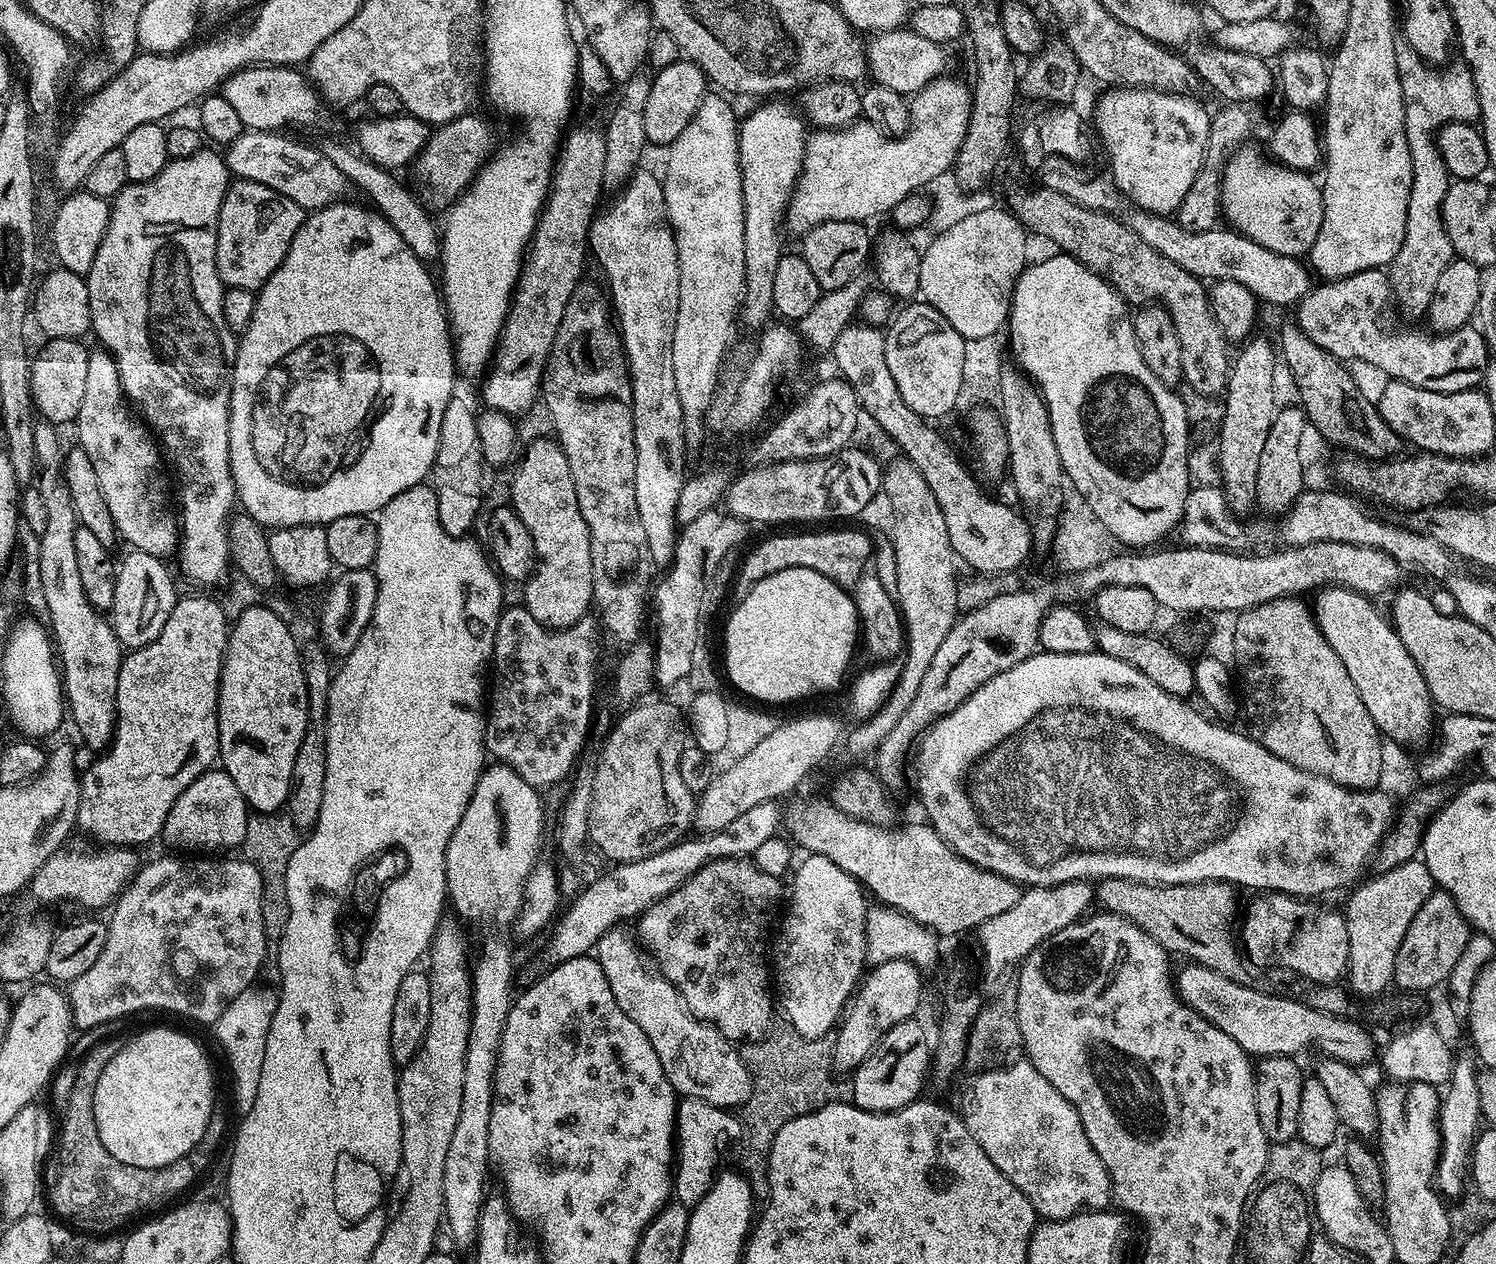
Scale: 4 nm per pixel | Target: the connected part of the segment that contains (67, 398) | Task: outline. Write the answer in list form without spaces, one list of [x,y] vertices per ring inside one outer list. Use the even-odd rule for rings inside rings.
[[[57,336],[43,341],[40,353],[31,357],[29,370],[29,390],[32,391],[32,405],[45,421],[61,426],[67,422],[75,421],[78,410],[82,406],[82,397],[86,394],[86,369],[89,349],[80,345],[81,341],[67,336]]]

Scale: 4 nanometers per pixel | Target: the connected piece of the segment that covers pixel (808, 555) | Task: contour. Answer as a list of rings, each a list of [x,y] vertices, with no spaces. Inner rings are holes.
[[[836,526],[833,532],[792,532],[789,536],[768,536],[761,544],[756,544],[748,552],[748,557],[740,564],[740,573],[736,576],[737,597],[744,596],[762,578],[778,574],[778,570],[805,568],[818,570],[826,574],[834,583],[849,590],[855,589],[858,578],[869,567],[873,559],[873,537],[867,531],[855,532],[848,526]],[[836,552],[848,552],[844,561],[836,560]]]

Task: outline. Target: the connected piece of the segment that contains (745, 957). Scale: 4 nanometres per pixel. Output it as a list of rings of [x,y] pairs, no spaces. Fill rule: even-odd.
[[[751,859],[712,860],[698,869],[681,888],[641,912],[638,917],[641,932],[639,935],[642,940],[644,935],[645,940],[643,943],[651,949],[654,956],[656,951],[655,959],[658,961],[659,971],[680,991],[688,1011],[693,1012],[699,1020],[713,1024],[726,1039],[733,1042],[763,1040],[774,1024],[770,937],[781,915],[782,901],[786,896],[785,885],[783,888],[780,884],[783,884],[781,877],[762,874],[762,870],[758,870]]]

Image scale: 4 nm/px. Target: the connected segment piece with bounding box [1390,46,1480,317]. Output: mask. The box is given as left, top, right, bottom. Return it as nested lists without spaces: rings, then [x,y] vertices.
[[[1407,46],[1397,47],[1396,61],[1398,78],[1402,82],[1412,185],[1410,202],[1406,206],[1406,234],[1390,265],[1390,283],[1399,307],[1401,304],[1410,315],[1423,317],[1434,298],[1434,286],[1438,286],[1442,270],[1446,270],[1454,259],[1452,243],[1442,218],[1442,202],[1446,198],[1450,177],[1440,152],[1438,133],[1445,124],[1479,121],[1480,99],[1472,72],[1463,62],[1449,63],[1444,67],[1433,66]]]

